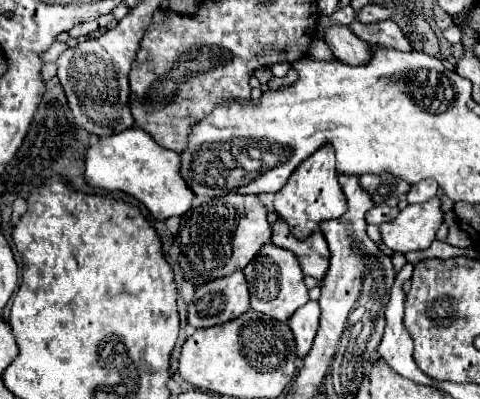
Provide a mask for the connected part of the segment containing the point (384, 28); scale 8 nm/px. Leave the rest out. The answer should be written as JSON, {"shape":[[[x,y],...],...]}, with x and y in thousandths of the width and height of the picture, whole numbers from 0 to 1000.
{"shape":[[[798,50],[798,55],[781,55],[781,60],[731,55],[727,75],[735,75],[735,85],[744,85],[760,105],[769,105],[769,115],[777,125],[785,120],[785,110],[823,115],[827,125],[856,125],[848,95],[840,90],[840,80],[831,75],[831,65],[819,50]]]}

